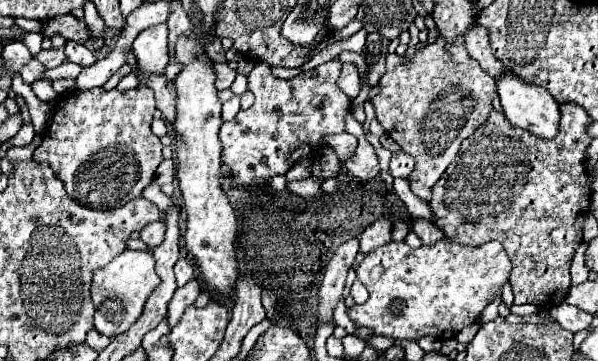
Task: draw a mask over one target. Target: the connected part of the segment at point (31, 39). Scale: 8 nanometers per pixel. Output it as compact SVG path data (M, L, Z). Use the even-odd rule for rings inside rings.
M28 33L28 35L24 35L24 45L26 47L30 47L30 53L36 57L38 53L40 53L40 43L42 43L42 39L44 39L44 33Z

